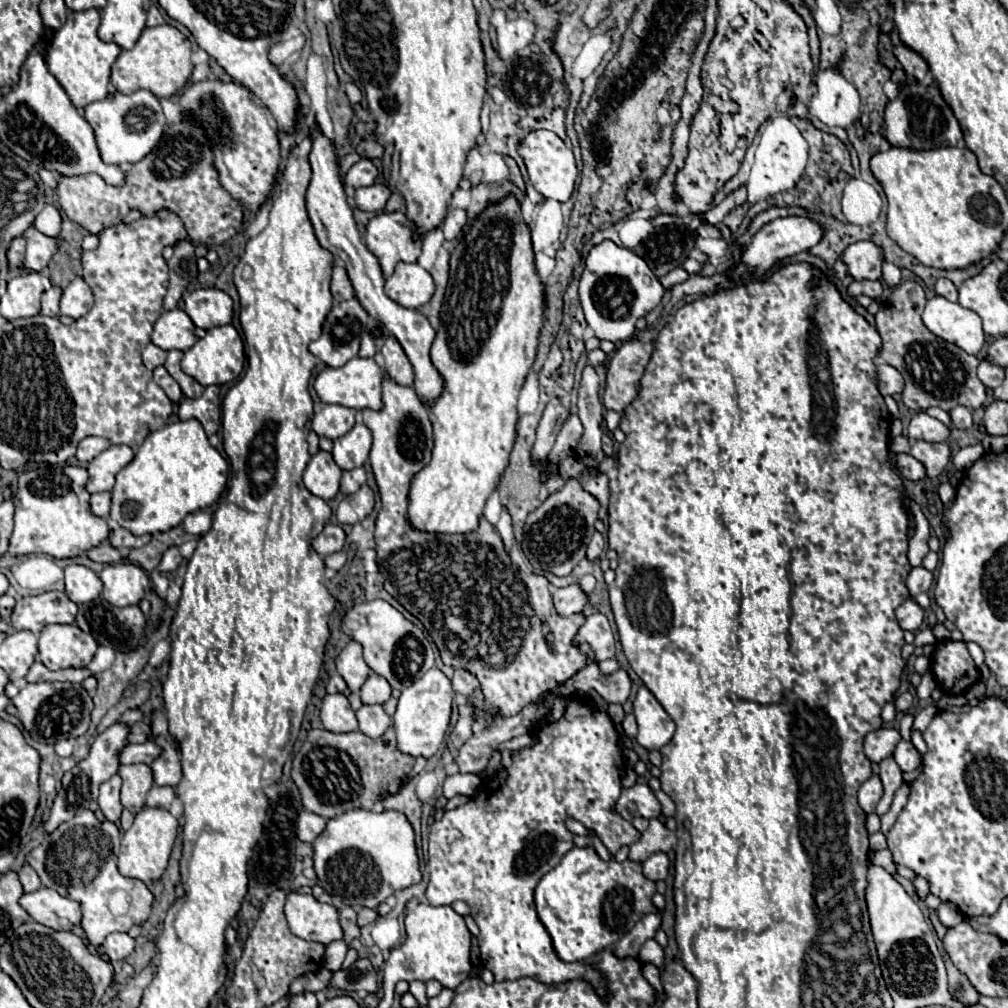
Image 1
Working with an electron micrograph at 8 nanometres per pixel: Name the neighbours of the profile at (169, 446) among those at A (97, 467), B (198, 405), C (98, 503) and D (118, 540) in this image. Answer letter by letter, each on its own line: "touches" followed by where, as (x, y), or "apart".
A: touches (121, 469)
B: touches (197, 421)
C: touches (110, 504)
D: touches (128, 529)

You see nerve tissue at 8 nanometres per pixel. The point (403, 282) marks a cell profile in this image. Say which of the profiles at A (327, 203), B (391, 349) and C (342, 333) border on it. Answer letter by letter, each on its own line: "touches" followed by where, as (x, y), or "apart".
A: touches (393, 299)
B: apart
C: apart

